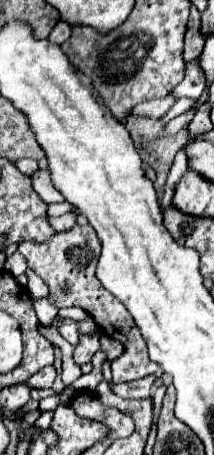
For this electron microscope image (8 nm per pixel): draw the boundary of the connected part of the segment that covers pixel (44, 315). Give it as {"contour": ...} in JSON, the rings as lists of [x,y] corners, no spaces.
{"contour":[[[50,297],[34,301],[34,309],[36,309],[36,315],[38,315],[40,323],[48,328],[52,325],[52,321],[58,317],[58,311],[60,311],[60,307],[56,307],[54,303],[50,303]]]}

